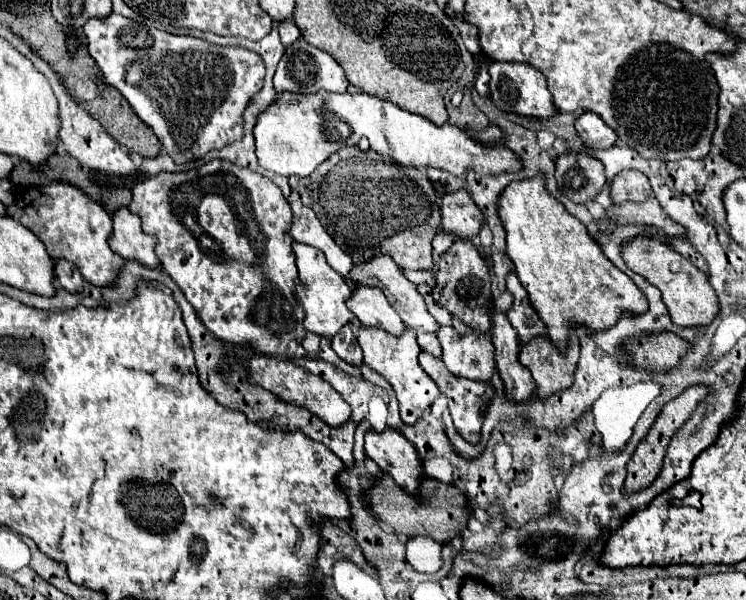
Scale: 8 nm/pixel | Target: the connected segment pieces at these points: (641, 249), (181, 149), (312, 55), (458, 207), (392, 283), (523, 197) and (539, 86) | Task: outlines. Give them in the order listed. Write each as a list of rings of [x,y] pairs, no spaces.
[[[633,236],[633,240],[621,244],[621,256],[627,262],[627,266],[647,278],[651,284],[655,284],[661,290],[663,302],[669,308],[671,320],[677,326],[707,326],[715,318],[719,306],[717,306],[717,294],[711,288],[705,274],[695,268],[687,258],[683,258],[679,252],[675,252],[669,244],[649,238],[649,236]]]
[[[109,14],[107,18],[89,18],[83,24],[87,36],[89,54],[95,58],[99,70],[109,86],[115,86],[131,104],[135,114],[151,126],[155,136],[165,146],[167,154],[177,162],[189,162],[193,156],[203,156],[209,150],[219,150],[231,142],[237,142],[241,132],[241,114],[249,98],[261,88],[265,66],[259,54],[233,46],[211,46],[205,40],[191,36],[175,36],[161,30],[151,30],[121,14]]]
[[[297,40],[295,44],[285,48],[285,54],[283,54],[283,58],[277,64],[277,72],[275,72],[273,84],[275,84],[277,94],[283,92],[283,90],[309,94],[309,92],[315,92],[319,88],[331,90],[331,92],[345,92],[349,82],[345,78],[343,68],[337,64],[337,60],[333,56],[329,56],[327,52],[321,52],[319,48],[311,46],[305,40]]]
[[[465,188],[445,194],[441,202],[441,230],[453,238],[475,238],[483,222],[481,210]]]
[[[375,256],[375,258],[371,258],[369,262],[355,264],[355,266],[351,268],[351,272],[349,272],[349,278],[351,278],[353,282],[357,282],[357,284],[367,284],[367,286],[377,286],[377,288],[381,288],[381,290],[385,292],[389,304],[393,306],[393,310],[401,316],[401,320],[403,320],[407,326],[415,328],[417,332],[435,332],[435,330],[439,328],[439,324],[435,322],[435,318],[427,312],[425,300],[423,300],[421,294],[417,292],[415,284],[409,282],[409,280],[403,276],[401,268],[393,262],[391,256]]]
[[[537,174],[531,180],[517,180],[511,182],[497,200],[497,214],[503,222],[503,228],[507,232],[507,256],[511,258],[515,266],[515,274],[519,276],[521,284],[525,286],[529,300],[533,308],[537,310],[539,318],[547,326],[547,334],[555,338],[555,344],[563,346],[567,338],[567,322],[575,326],[589,326],[589,328],[609,328],[617,322],[619,314],[625,310],[631,312],[645,312],[647,310],[647,298],[635,282],[621,272],[599,248],[599,244],[593,240],[593,236],[587,232],[587,226],[567,212],[567,208],[547,190],[545,176]]]
[[[493,62],[489,68],[489,74],[491,74],[491,82],[489,82],[491,100],[503,112],[525,114],[541,120],[547,120],[557,112],[551,102],[551,94],[547,90],[547,80],[543,72],[539,72],[535,66],[525,62]]]

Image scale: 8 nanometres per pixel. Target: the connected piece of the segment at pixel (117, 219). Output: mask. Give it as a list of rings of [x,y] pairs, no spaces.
[[[125,206],[117,208],[111,216],[113,232],[109,236],[109,246],[121,258],[135,258],[149,268],[161,268],[153,248],[155,240],[141,230],[141,218],[131,214]]]

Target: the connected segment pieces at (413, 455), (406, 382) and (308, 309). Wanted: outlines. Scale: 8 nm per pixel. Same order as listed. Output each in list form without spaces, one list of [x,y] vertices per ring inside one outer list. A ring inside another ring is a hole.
[[[393,428],[383,432],[365,432],[365,454],[403,490],[417,492],[419,478],[423,478],[421,460],[413,444],[401,432]]]
[[[353,324],[353,334],[363,350],[363,362],[369,364],[375,372],[379,372],[381,376],[385,376],[399,400],[399,408],[401,408],[401,420],[405,424],[415,424],[415,420],[419,420],[423,416],[425,410],[429,410],[429,406],[433,404],[433,400],[439,394],[439,388],[435,386],[435,382],[429,378],[429,374],[425,370],[421,370],[417,356],[421,352],[417,340],[415,340],[415,330],[407,328],[401,336],[393,336],[385,330],[379,328],[367,328],[367,326],[355,326]]]
[[[293,242],[293,252],[297,256],[297,268],[299,268],[299,278],[301,278],[301,284],[297,286],[297,300],[305,308],[303,326],[307,332],[313,332],[313,334],[325,336],[325,338],[333,338],[345,324],[357,320],[355,314],[351,314],[351,310],[347,310],[347,306],[345,306],[345,300],[351,296],[351,288],[345,284],[343,276],[337,274],[327,264],[323,254],[319,250],[315,250],[313,246]]]

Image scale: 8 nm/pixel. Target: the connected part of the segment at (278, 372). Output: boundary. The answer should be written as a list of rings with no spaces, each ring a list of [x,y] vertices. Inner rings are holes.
[[[245,350],[245,356],[249,358],[249,372],[251,372],[249,380],[251,382],[261,384],[263,388],[283,396],[283,400],[287,400],[287,402],[295,402],[299,406],[305,406],[315,416],[325,420],[329,426],[341,426],[343,422],[349,420],[349,416],[351,416],[349,404],[321,378],[317,378],[313,374],[307,374],[307,370],[303,370],[301,366],[295,366],[287,360],[271,358],[269,354],[255,354],[253,350]]]

